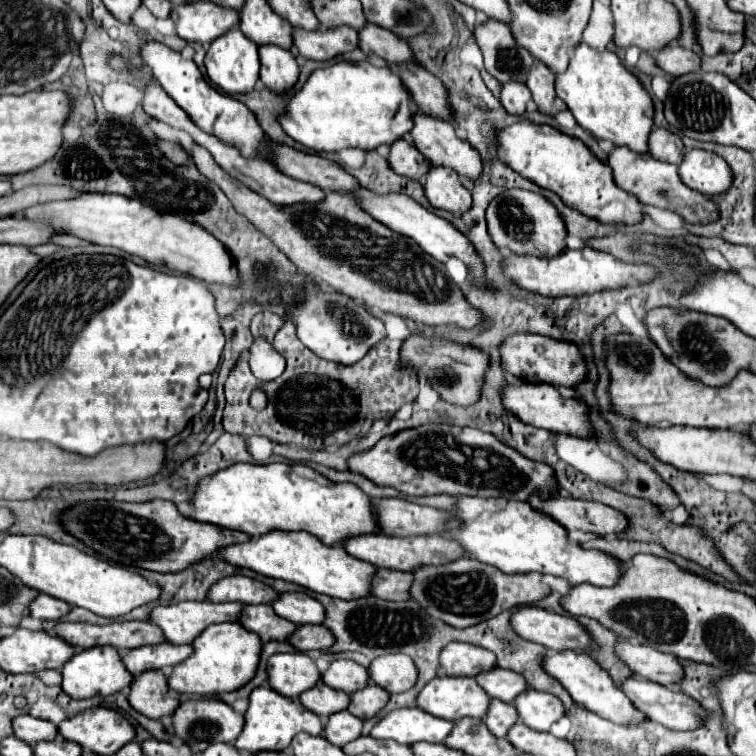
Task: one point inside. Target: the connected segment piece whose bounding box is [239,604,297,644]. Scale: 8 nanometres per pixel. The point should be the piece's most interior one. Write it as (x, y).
(261, 619)

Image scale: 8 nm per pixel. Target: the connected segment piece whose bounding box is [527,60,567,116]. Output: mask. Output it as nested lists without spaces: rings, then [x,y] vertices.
[[[539,60],[533,62],[533,68],[529,68],[527,86],[533,94],[533,102],[537,104],[539,112],[553,116],[559,110],[565,110],[565,102],[555,94],[555,74]]]

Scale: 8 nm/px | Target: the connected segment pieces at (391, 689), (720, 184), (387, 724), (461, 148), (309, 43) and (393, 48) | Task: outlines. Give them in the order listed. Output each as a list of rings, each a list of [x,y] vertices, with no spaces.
[[[405,654],[377,656],[369,664],[369,680],[385,688],[389,694],[409,690],[417,680],[417,668]]]
[[[701,148],[683,152],[683,160],[679,164],[679,176],[683,184],[709,198],[727,190],[733,180],[729,164],[721,156]]]
[[[399,708],[385,714],[371,730],[373,738],[393,738],[399,744],[413,742],[443,742],[451,732],[453,722],[431,716],[419,708]]]
[[[421,110],[413,112],[413,130],[411,130],[411,136],[413,136],[413,142],[415,142],[415,148],[431,162],[431,164],[439,164],[439,166],[449,166],[453,170],[457,170],[459,174],[475,180],[479,174],[481,174],[481,158],[477,154],[477,150],[473,150],[465,140],[461,140],[457,134],[455,134],[455,128],[445,122],[443,118],[437,118],[437,116],[429,116]]]
[[[337,26],[319,32],[305,32],[303,28],[295,28],[293,46],[309,60],[331,60],[333,56],[357,46],[357,30],[349,26]]]
[[[365,24],[359,30],[359,48],[367,56],[381,56],[389,64],[401,64],[401,62],[411,62],[413,56],[409,52],[409,46],[403,38],[395,36],[393,32],[377,26],[377,24]]]

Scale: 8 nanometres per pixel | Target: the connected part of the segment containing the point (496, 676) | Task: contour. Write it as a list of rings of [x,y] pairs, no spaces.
[[[491,668],[487,672],[481,672],[475,676],[475,680],[491,698],[503,702],[511,702],[517,694],[521,694],[527,688],[525,678],[521,678],[513,670],[503,670],[503,668]]]

